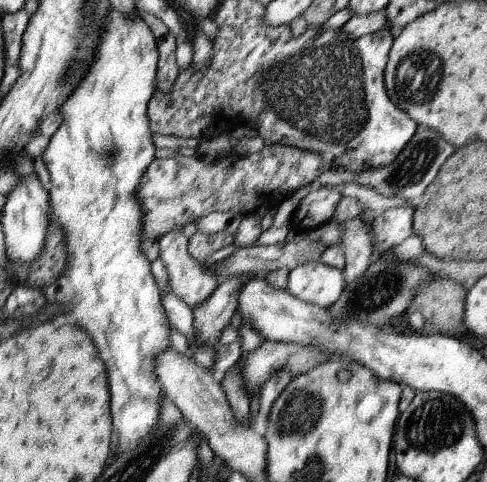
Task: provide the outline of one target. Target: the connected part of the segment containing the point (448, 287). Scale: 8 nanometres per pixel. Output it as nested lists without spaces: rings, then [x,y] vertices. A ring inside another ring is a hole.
[[[438,279],[416,290],[412,309],[419,310],[435,332],[458,335],[455,332],[464,323],[466,295],[467,290],[460,282]]]

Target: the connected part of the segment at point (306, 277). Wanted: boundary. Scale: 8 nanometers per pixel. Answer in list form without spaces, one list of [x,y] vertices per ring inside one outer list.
[[[309,261],[288,274],[287,291],[300,300],[328,308],[335,304],[346,287],[341,269],[320,261]]]

